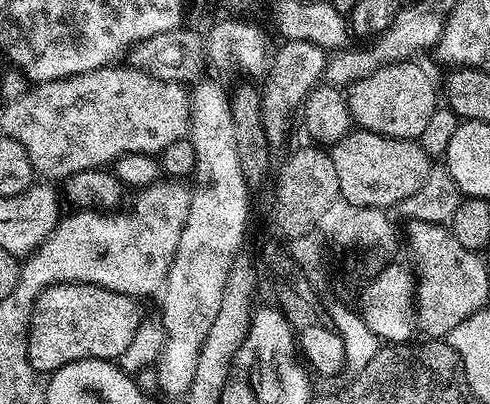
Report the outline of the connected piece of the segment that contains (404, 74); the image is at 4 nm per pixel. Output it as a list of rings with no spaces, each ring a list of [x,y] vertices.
[[[414,59],[397,61],[372,71],[372,75],[349,86],[346,102],[350,104],[351,118],[361,128],[385,137],[399,137],[405,141],[418,139],[440,105],[439,90],[434,90],[433,79],[418,63]]]

